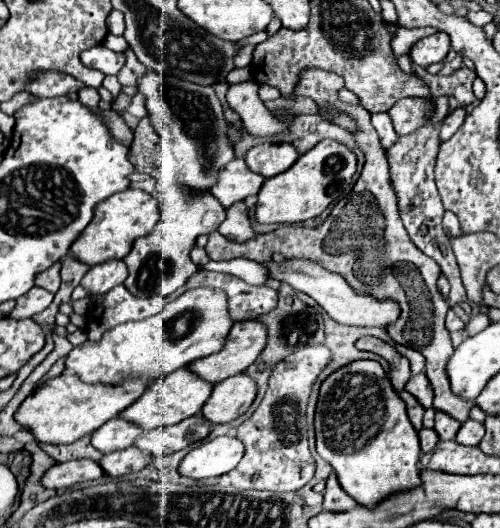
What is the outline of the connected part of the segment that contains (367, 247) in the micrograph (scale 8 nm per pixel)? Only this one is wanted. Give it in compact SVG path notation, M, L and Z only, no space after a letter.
M307 68L300 73L300 78L294 94L296 96L310 96L318 104L319 114L326 118L326 106L334 104L340 110L350 114L356 124L358 132L354 134L360 150L366 154L364 170L348 198L338 202L326 222L316 228L293 224L280 226L274 232L260 234L254 240L236 244L226 240L220 232L212 232L206 244L206 252L210 260L232 260L232 258L248 258L256 262L268 262L274 252L280 252L284 258L310 258L318 262L322 268L344 276L350 288L368 292L380 300L390 298L400 304L400 320L396 320L394 344L404 344L408 348L418 350L426 358L426 376L434 388L434 408L446 412L460 424L468 420L468 414L474 406L472 400L460 400L450 390L450 382L446 376L446 362L452 356L454 348L450 342L450 332L444 326L444 316L448 312L446 298L438 292L436 280L440 276L440 266L434 260L428 260L408 238L406 228L402 226L398 204L394 190L390 186L390 172L384 148L380 138L370 124L371 114L364 112L358 104L348 104L338 98L338 90L344 88L344 80L334 72Z

